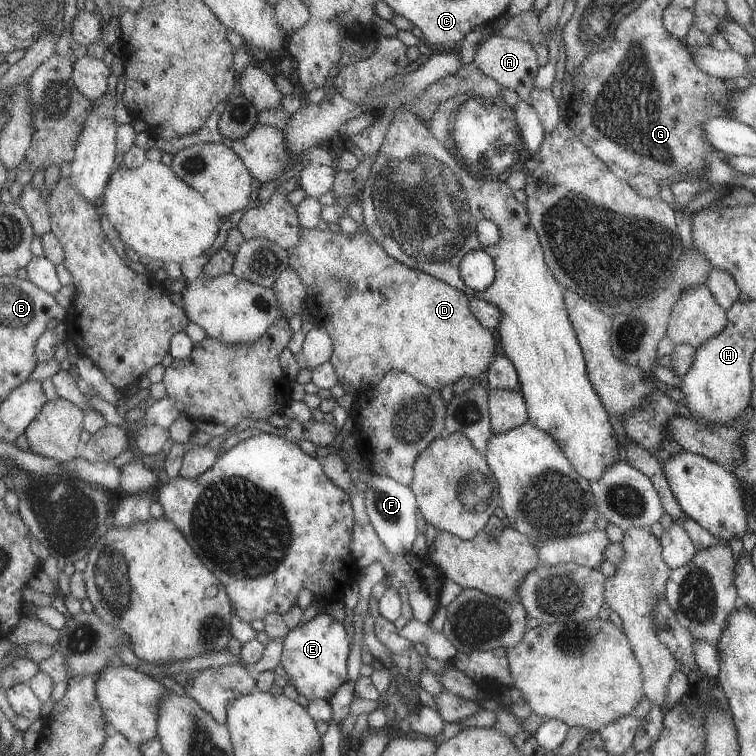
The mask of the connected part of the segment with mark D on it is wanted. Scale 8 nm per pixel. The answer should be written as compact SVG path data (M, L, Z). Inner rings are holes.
M302 227L298 244L287 251L289 266L301 278L306 290L312 284L307 290L310 302L313 299L316 306L322 306L324 318L320 318L320 324L332 339L330 364L345 390L354 388L359 392L366 386L374 386L392 368L410 372L428 388L440 390L446 384L458 382L462 376L477 380L496 358L498 342L492 331L470 310L470 296L466 292L402 264L391 257L370 233L362 234L358 230L356 234L346 234Z

